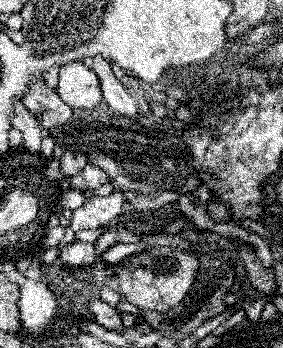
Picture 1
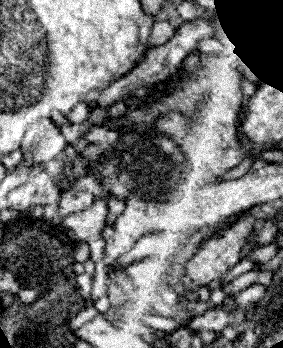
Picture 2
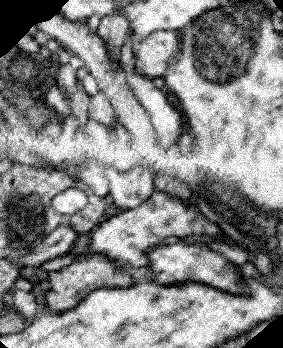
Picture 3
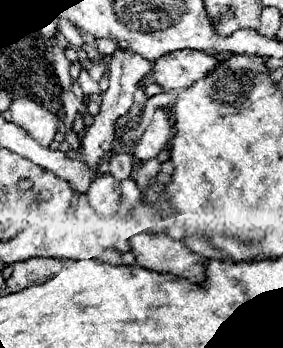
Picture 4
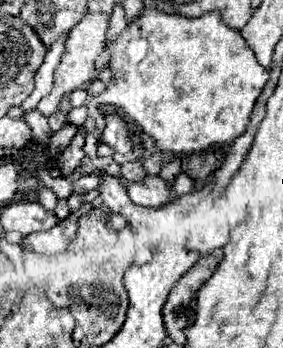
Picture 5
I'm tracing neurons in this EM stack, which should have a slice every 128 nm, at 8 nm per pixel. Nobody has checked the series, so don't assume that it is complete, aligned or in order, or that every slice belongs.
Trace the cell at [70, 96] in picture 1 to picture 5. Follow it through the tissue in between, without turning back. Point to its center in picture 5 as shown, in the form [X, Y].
[87, 41]

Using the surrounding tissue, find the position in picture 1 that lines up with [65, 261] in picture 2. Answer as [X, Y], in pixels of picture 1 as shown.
[45, 208]

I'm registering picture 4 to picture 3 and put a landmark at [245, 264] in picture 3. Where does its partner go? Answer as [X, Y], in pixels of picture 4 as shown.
[235, 278]

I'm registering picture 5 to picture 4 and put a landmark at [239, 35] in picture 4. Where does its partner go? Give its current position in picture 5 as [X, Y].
[70, 0]

